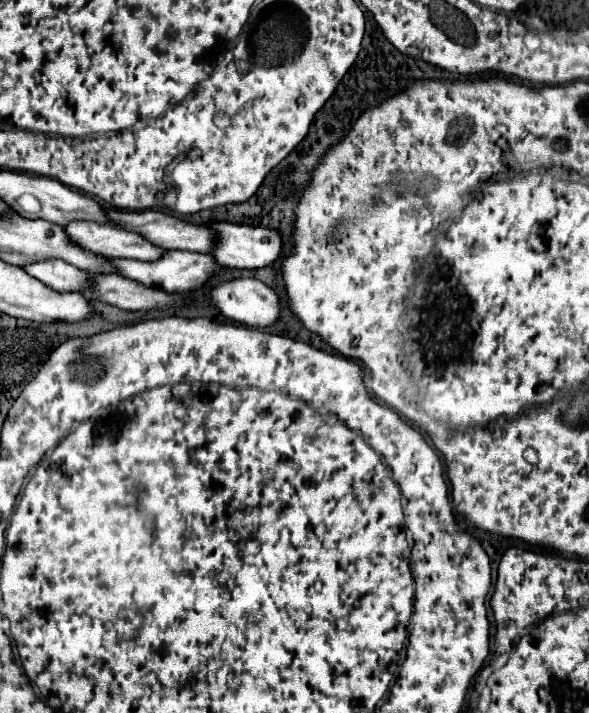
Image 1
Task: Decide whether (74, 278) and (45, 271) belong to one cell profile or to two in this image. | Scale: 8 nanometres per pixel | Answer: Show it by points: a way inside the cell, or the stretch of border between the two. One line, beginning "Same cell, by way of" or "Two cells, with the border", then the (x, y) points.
Same cell, by way of (67, 283)

